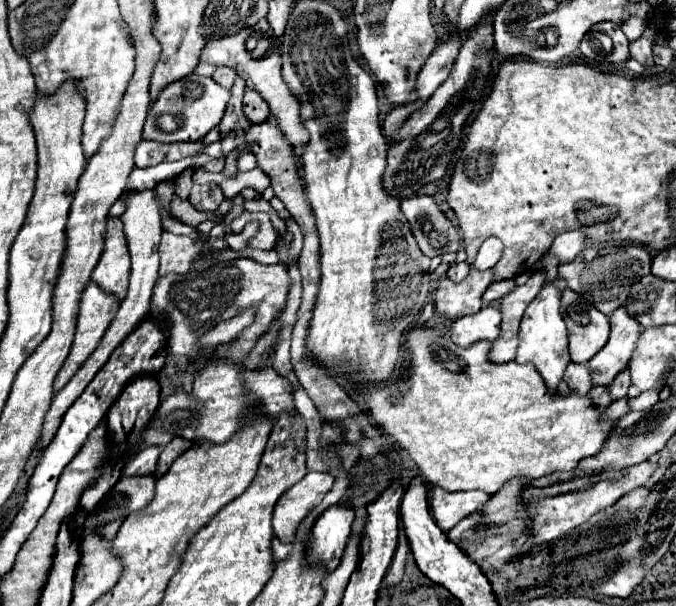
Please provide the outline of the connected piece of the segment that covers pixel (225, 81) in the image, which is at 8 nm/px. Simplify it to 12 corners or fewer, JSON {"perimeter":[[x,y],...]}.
{"perimeter":[[217,68],[213,80],[219,86],[233,86],[237,74]]}

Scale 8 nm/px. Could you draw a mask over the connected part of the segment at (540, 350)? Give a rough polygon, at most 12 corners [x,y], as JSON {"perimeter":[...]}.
{"perimeter":[[561,292],[527,306],[515,361],[531,360],[549,392],[569,364]]}

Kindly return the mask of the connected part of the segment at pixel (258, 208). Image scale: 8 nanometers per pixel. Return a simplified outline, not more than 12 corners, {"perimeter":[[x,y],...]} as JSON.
{"perimeter":[[263,198],[245,200],[243,208],[250,212],[273,210]]}

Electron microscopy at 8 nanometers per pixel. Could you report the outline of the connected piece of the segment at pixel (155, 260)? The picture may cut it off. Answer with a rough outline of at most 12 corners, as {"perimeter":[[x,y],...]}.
{"perimeter":[[153,190],[121,200],[129,292],[103,340],[57,392],[41,446],[111,352],[145,318],[159,280],[161,218]]}

